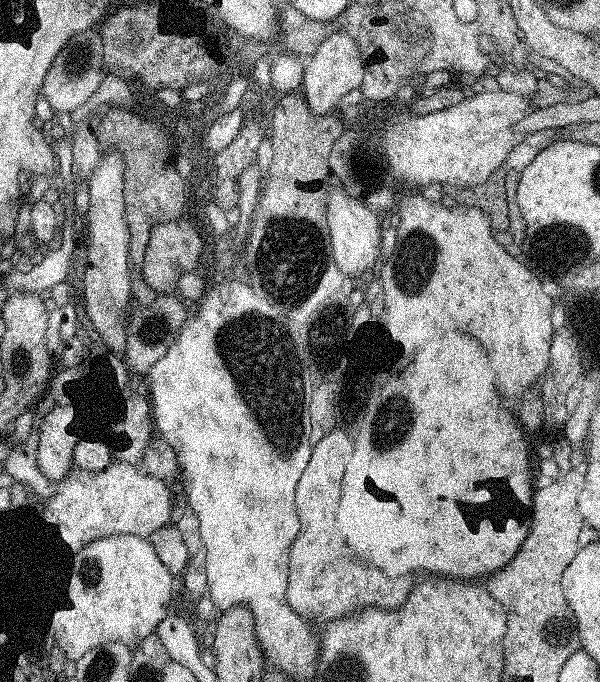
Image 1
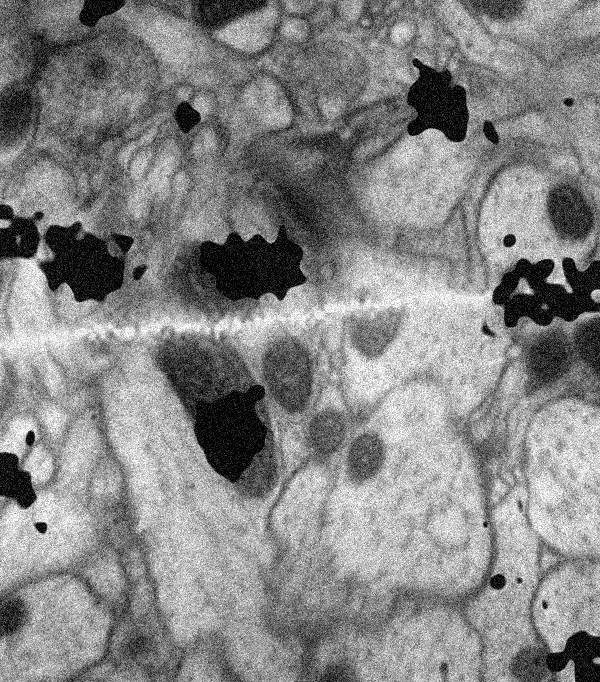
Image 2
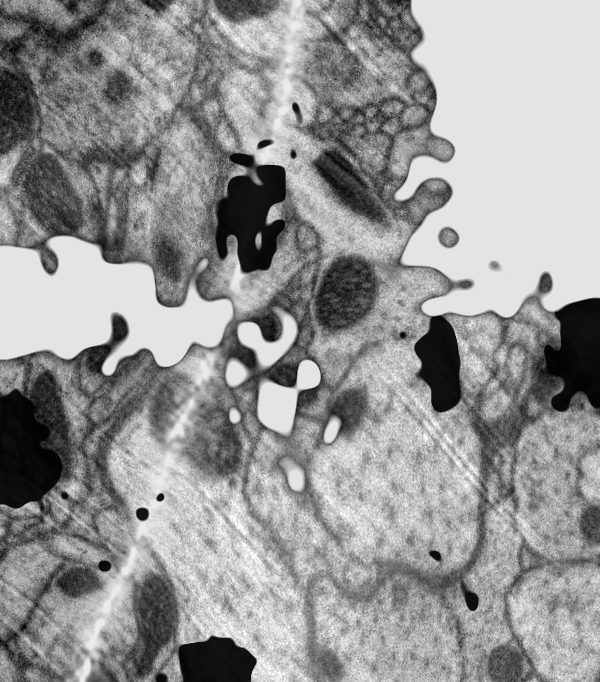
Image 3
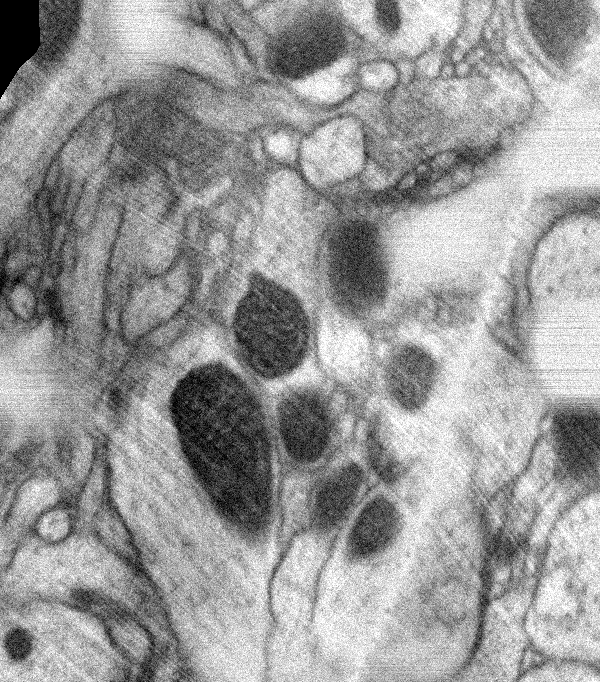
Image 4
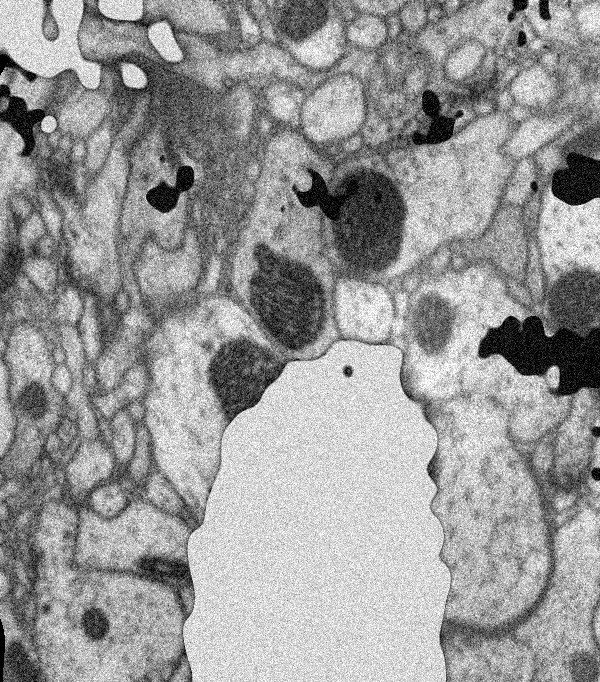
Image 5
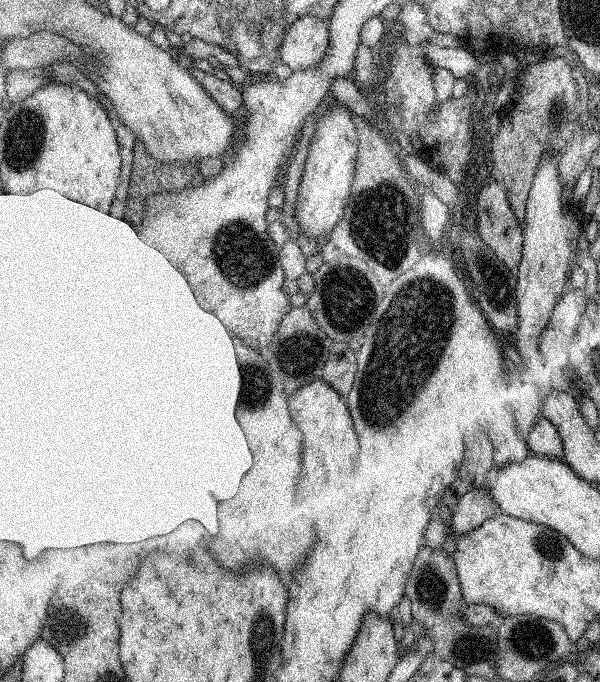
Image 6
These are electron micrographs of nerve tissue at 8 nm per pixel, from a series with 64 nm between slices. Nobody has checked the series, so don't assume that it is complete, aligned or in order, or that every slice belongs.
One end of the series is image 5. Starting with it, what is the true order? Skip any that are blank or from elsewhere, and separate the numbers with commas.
5, 4, 1, 2, 6, 3

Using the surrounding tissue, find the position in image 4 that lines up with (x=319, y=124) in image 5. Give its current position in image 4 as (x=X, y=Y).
(x=317, y=163)

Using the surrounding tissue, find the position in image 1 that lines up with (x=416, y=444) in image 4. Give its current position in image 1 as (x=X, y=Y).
(x=423, y=331)

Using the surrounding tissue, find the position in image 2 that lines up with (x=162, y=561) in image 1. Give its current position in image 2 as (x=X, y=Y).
(x=96, y=600)

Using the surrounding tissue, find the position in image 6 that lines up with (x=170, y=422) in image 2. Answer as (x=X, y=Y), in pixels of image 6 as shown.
(x=457, y=369)

